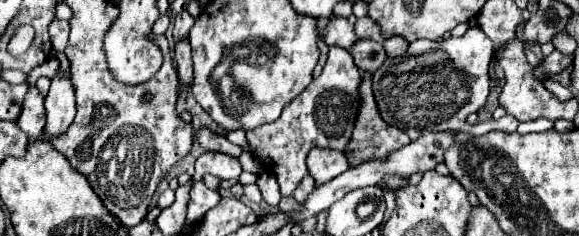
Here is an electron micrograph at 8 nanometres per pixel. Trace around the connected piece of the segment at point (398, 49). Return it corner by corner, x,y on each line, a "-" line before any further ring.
389,37
389,39
385,39
385,43
383,43
383,47
385,47
385,51
387,51
389,57
397,57
397,55
405,53
407,45
409,45
409,43
407,43
403,37

